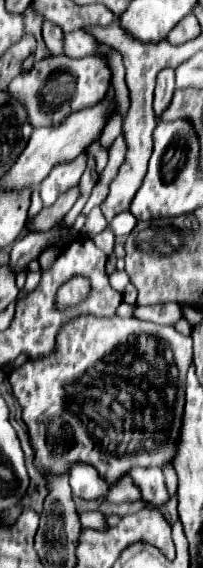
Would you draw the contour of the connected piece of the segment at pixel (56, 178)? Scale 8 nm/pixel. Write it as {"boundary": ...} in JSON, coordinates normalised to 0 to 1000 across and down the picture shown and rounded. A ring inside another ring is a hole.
{"boundary":[[[404,271],[404,278],[374,278],[365,285],[276,292],[246,310],[227,317],[207,317],[197,324],[197,349],[217,356],[217,363],[256,363],[286,349],[286,342],[325,338],[335,331],[374,327],[394,320],[394,310],[424,296],[424,271]]]}

